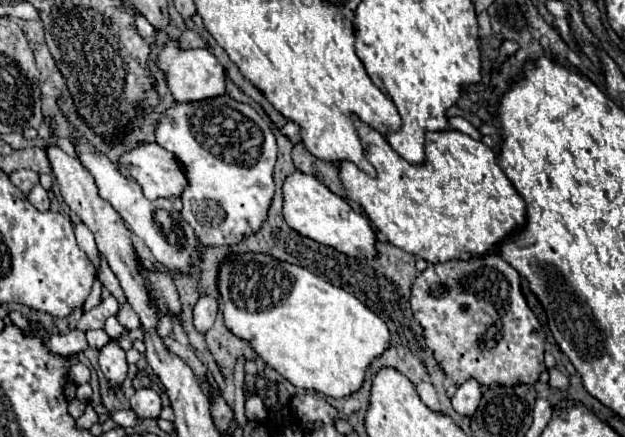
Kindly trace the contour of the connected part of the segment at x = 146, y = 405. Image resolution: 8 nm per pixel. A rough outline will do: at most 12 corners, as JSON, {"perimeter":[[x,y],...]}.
{"perimeter":[[140,389],[130,409],[140,421],[156,419],[162,403],[156,391]]}

